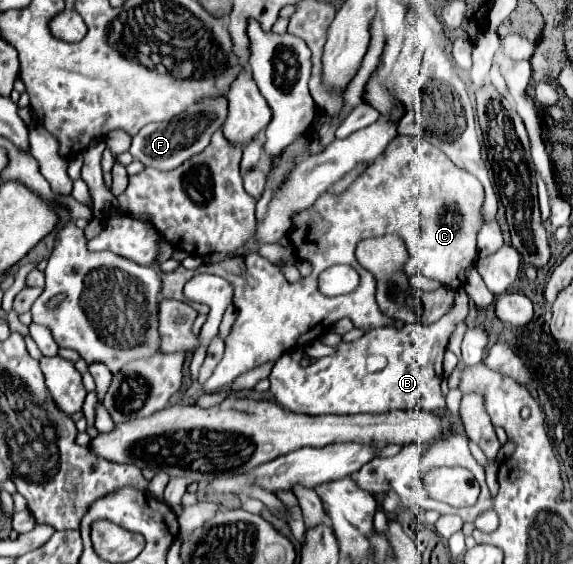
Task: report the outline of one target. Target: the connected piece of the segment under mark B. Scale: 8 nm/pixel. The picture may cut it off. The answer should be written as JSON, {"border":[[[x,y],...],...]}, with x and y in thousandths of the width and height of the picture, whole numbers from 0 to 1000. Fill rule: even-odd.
{"border":[[[810,511],[792,518],[792,543],[757,574],[709,574],[702,582],[653,582],[632,599],[618,603],[614,610],[590,610],[590,624],[583,631],[555,635],[541,649],[527,652],[522,645],[522,621],[515,617],[497,624],[482,642],[471,660],[471,695],[478,699],[482,713],[510,730],[527,730],[541,738],[555,734],[670,734],[681,727],[719,727],[740,723],[757,734],[778,730],[778,702],[768,688],[771,681],[771,635],[782,613],[789,589],[796,585],[799,571],[810,571],[817,560],[817,521]],[[677,642],[674,652],[660,660],[646,660],[646,649],[660,649]]]}

